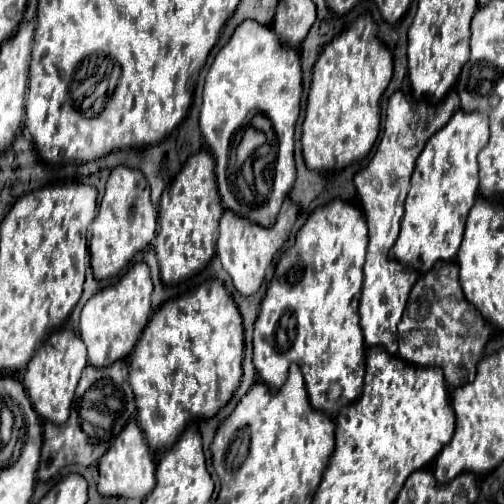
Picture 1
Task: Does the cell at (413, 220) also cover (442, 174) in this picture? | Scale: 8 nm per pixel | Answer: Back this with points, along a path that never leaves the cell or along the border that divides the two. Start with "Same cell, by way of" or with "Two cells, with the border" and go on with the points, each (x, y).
Same cell, by way of (433, 197)

